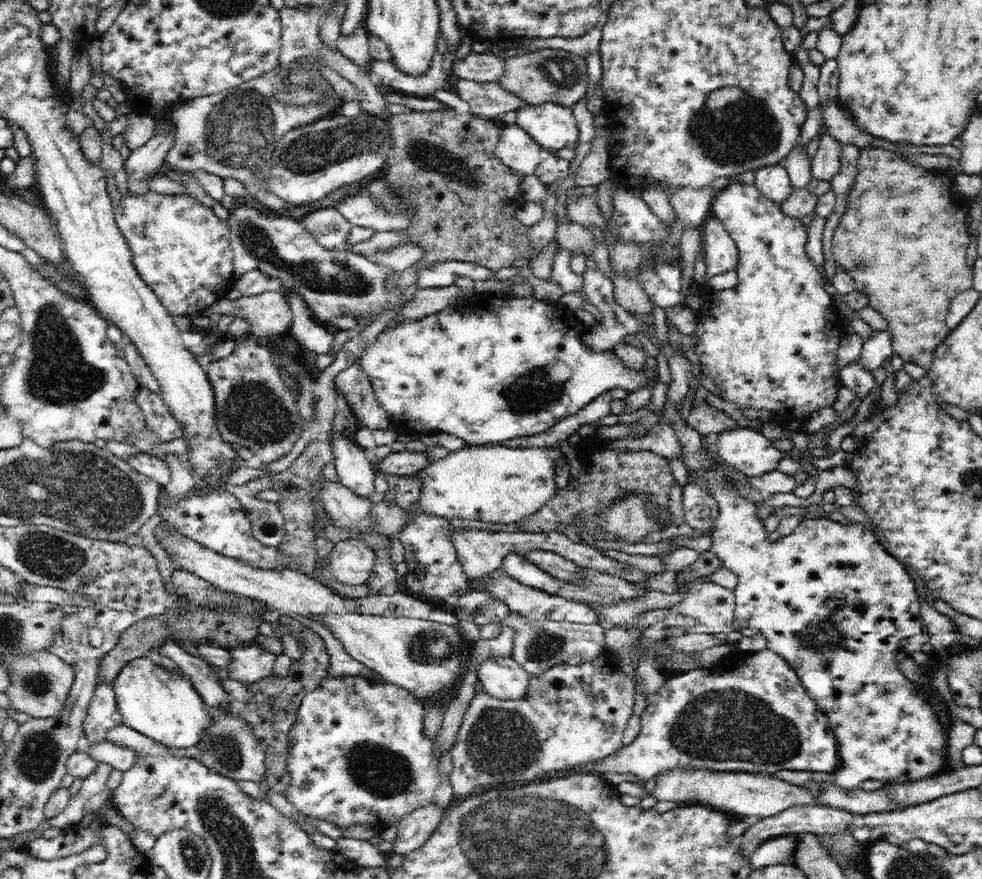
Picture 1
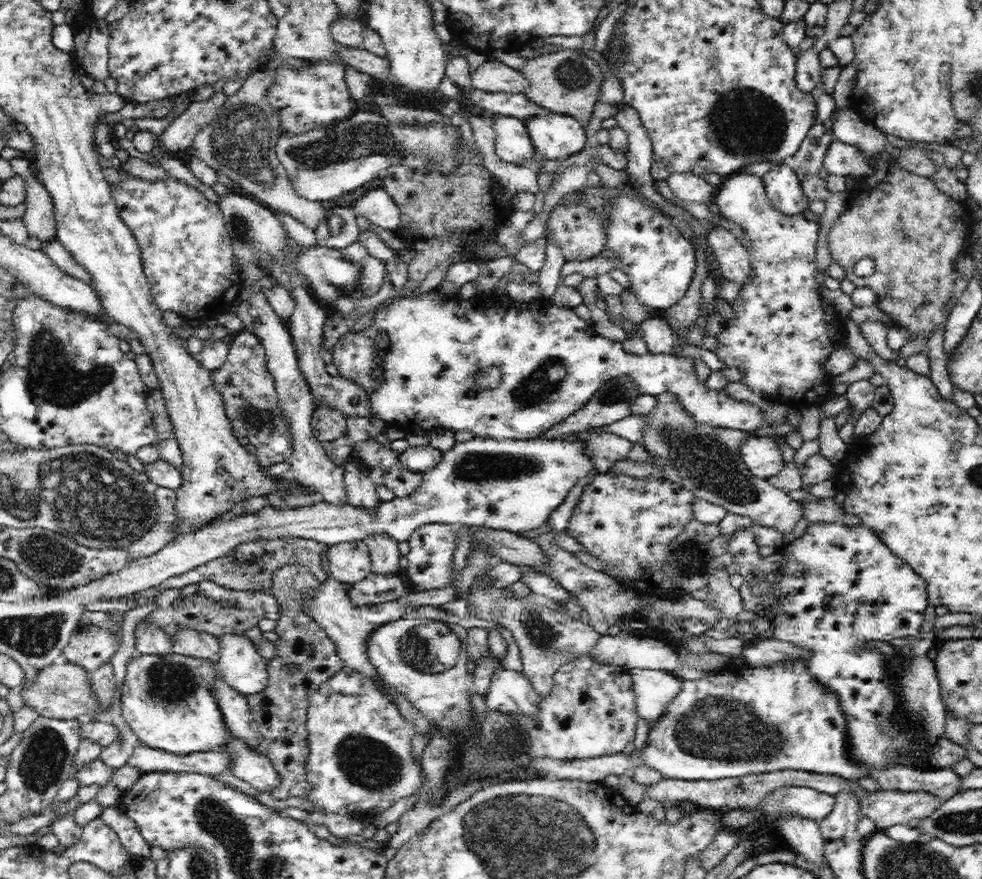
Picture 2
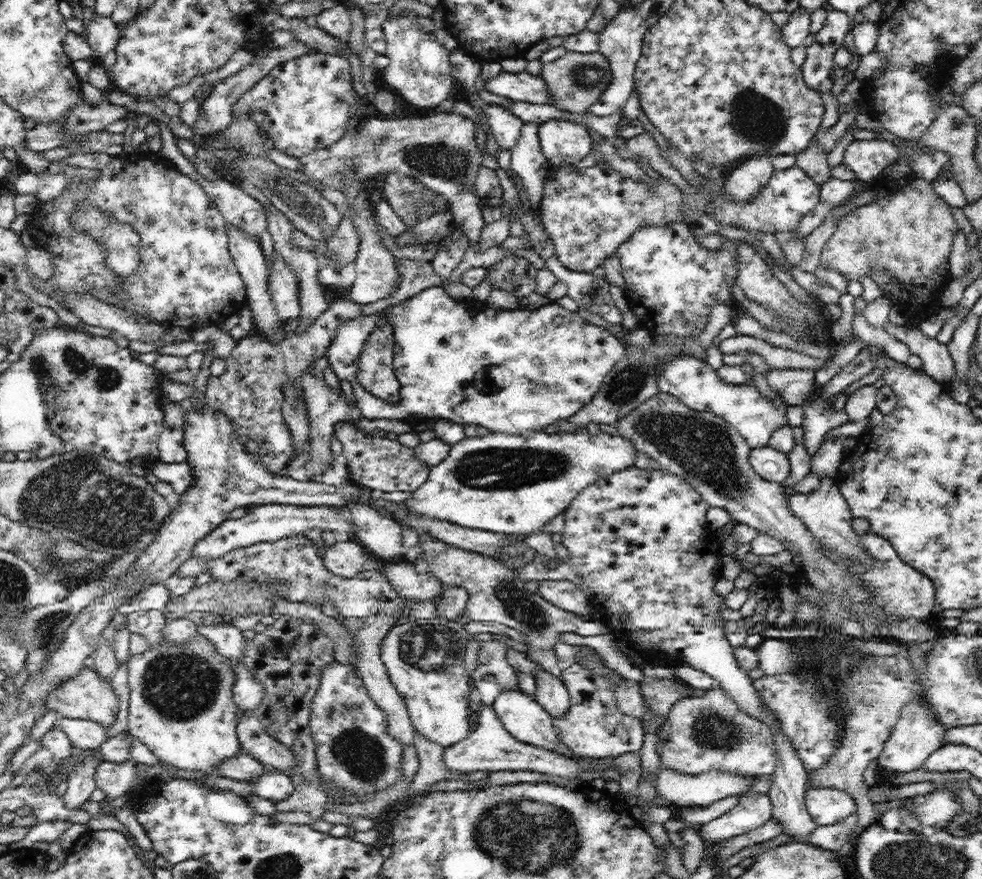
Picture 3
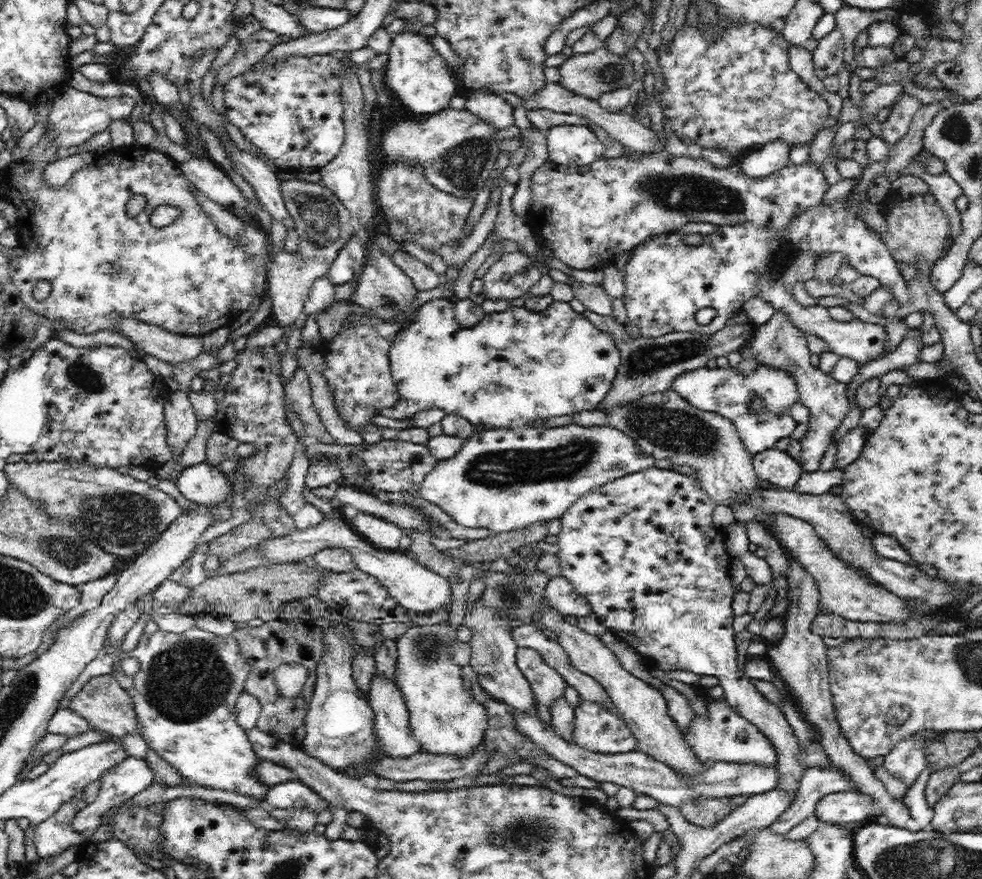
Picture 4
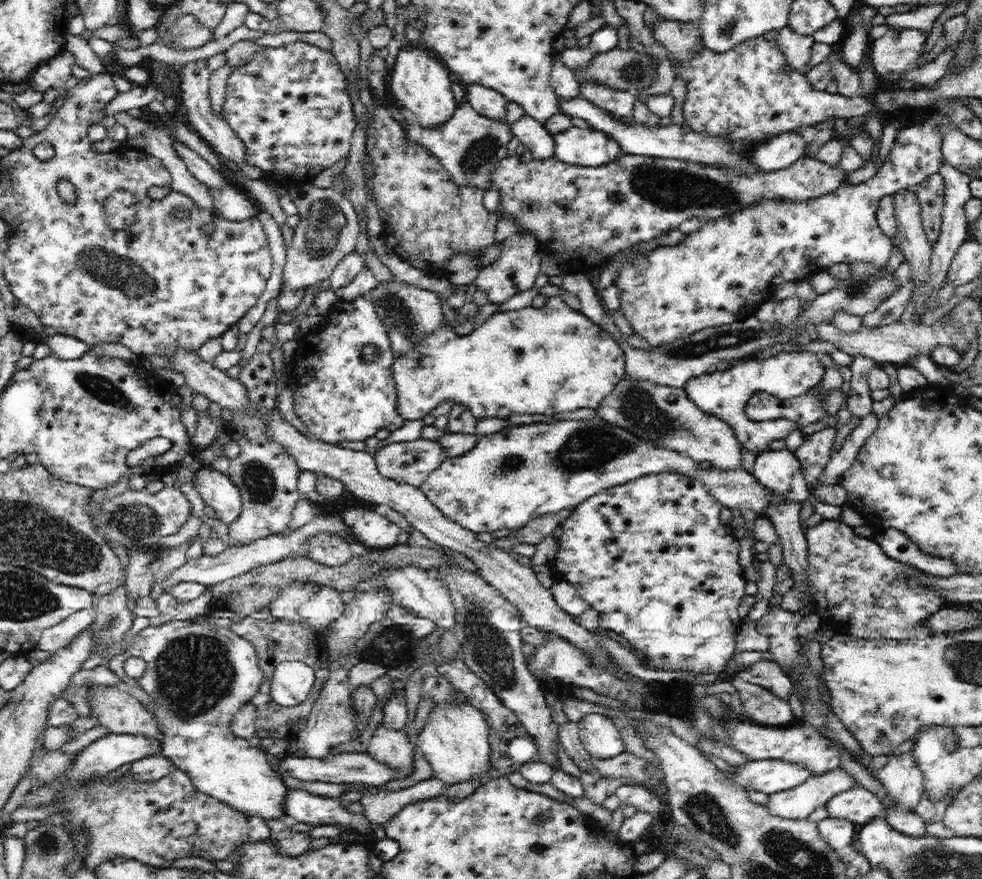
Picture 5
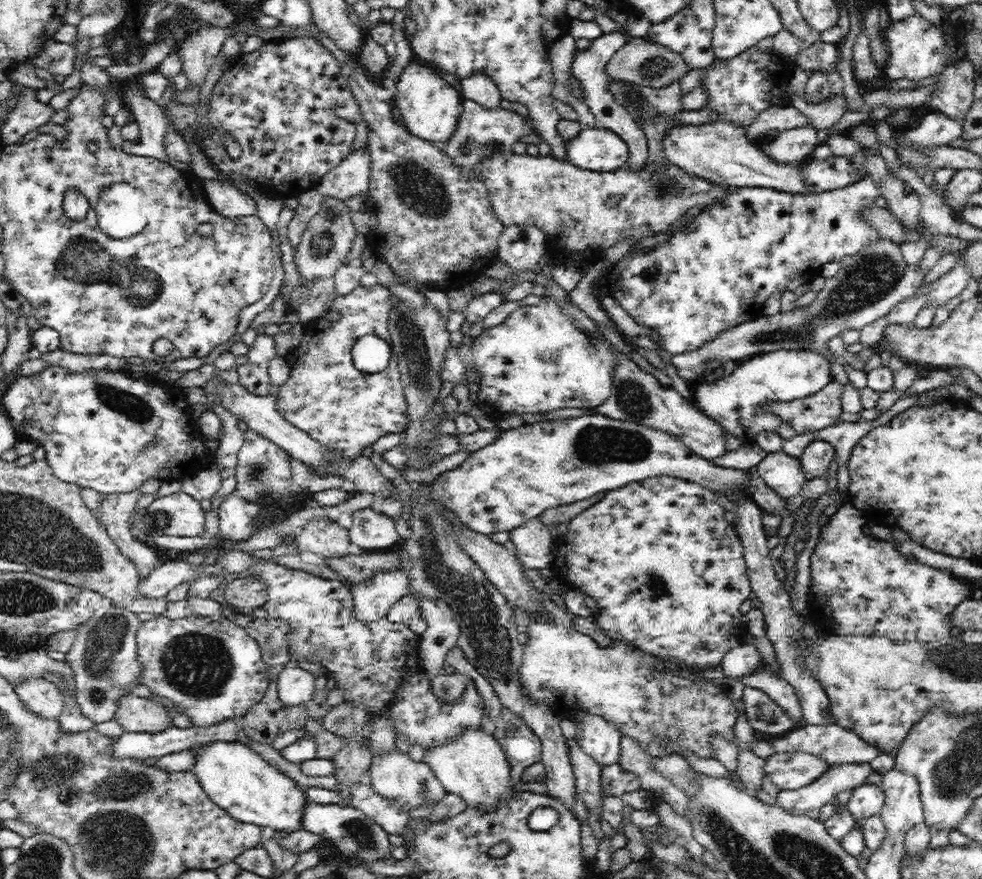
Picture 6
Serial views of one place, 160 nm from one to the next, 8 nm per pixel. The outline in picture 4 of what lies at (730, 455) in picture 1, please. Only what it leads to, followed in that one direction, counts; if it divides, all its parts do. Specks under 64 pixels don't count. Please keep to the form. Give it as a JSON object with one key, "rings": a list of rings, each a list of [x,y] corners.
{"rings":[[[776,448],[753,456],[758,479],[765,480],[785,491],[796,491],[803,470],[796,458]]]}

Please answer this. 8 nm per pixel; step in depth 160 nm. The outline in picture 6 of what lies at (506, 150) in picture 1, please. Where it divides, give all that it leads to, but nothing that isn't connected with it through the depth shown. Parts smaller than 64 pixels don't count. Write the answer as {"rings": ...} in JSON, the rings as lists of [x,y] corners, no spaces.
{"rings":[[[485,72],[470,73],[470,76],[460,79],[458,88],[466,99],[475,100],[488,108],[499,105],[502,99],[499,86]]]}

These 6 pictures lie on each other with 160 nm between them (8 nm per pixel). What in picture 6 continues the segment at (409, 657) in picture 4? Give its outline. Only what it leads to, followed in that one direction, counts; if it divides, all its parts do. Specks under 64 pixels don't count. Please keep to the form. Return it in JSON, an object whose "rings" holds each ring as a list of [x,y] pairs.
{"rings":[[[482,728],[464,732],[449,745],[426,750],[423,762],[429,765],[448,794],[455,794],[464,801],[466,809],[474,809],[480,815],[496,812],[504,803],[509,803],[509,800],[515,799],[516,795],[522,793],[516,790],[516,784],[512,781],[512,765],[502,745],[490,733],[485,733]]]}

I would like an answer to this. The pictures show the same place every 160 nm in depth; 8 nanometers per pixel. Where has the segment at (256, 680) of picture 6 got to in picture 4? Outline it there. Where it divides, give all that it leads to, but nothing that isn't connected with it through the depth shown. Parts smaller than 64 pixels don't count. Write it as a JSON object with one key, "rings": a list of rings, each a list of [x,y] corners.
{"rings":[[[196,626],[182,633],[174,633],[160,629],[158,632],[150,635],[143,633],[138,642],[138,646],[136,646],[129,655],[142,661],[142,670],[137,674],[135,690],[132,694],[134,695],[134,703],[136,703],[135,709],[142,727],[143,737],[155,752],[160,754],[180,776],[184,776],[192,785],[203,786],[224,792],[238,793],[238,795],[242,795],[258,803],[262,802],[262,800],[267,800],[272,786],[266,784],[258,776],[258,764],[262,762],[262,759],[256,755],[254,746],[252,746],[250,742],[248,732],[240,729],[238,723],[236,723],[237,716],[235,708],[238,704],[238,700],[242,698],[242,694],[246,693],[246,682],[250,680],[251,671],[253,670],[250,660],[246,660],[246,657],[244,657],[244,653],[242,653],[242,649],[240,649],[240,643],[236,641],[236,638],[232,634],[218,635],[197,628]]]}

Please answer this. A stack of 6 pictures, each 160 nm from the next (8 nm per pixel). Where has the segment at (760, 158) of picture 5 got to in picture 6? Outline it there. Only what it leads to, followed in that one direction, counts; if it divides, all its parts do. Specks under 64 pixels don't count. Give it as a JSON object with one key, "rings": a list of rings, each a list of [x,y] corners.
{"rings":[[[812,123],[788,128],[769,141],[770,156],[778,163],[806,163],[810,154],[821,144],[821,135]]]}

